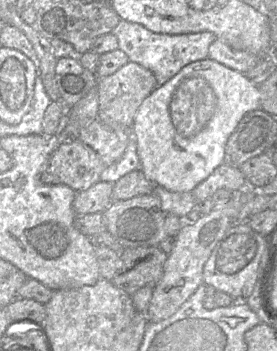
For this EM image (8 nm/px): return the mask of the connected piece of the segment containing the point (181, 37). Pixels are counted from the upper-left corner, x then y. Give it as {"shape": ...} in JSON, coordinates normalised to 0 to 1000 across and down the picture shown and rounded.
{"shape":[[[433,54],[401,91],[426,114],[426,140],[444,145],[469,177],[538,197],[567,228],[570,248],[606,234],[671,185],[751,165],[751,140],[780,111],[765,91],[690,97],[556,94],[505,68]]]}

